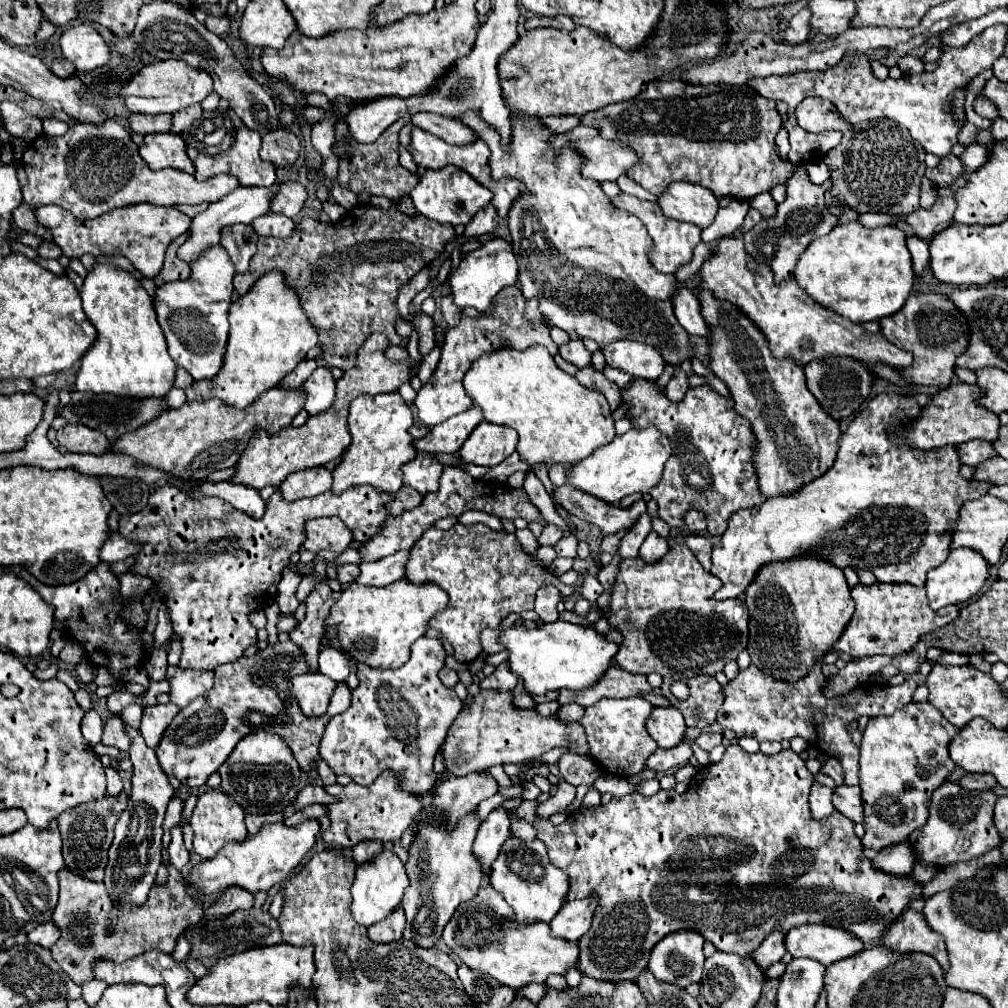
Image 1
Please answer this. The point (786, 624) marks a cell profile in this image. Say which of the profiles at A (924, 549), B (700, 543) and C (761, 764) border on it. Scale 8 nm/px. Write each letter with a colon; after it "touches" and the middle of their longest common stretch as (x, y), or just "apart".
A: touches (793, 558)
B: apart
C: apart

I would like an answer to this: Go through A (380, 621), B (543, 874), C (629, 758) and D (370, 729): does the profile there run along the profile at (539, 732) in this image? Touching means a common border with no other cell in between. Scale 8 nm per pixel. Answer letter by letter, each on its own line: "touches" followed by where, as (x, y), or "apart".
A: apart
B: apart
C: touches (585, 737)
D: touches (449, 727)

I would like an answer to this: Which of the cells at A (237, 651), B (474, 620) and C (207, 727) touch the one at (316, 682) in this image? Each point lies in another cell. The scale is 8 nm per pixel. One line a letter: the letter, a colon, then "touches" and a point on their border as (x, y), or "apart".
A: apart
B: apart
C: touches (296, 698)

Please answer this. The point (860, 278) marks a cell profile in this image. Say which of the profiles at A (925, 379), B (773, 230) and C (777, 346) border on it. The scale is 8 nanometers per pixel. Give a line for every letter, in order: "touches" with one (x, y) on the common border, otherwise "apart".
A: touches (899, 309)
B: touches (808, 246)
C: touches (824, 306)

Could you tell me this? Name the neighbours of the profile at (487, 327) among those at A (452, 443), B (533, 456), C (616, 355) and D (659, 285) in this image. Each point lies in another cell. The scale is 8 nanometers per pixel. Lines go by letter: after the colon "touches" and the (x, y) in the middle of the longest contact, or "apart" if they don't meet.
A: touches (451, 417)
B: touches (517, 348)
C: apart
D: touches (537, 304)

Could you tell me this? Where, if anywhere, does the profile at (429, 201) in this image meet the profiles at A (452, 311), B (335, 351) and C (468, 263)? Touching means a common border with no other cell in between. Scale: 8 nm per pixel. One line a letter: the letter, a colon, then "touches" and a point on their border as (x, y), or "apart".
A: apart
B: touches (434, 220)
C: apart

